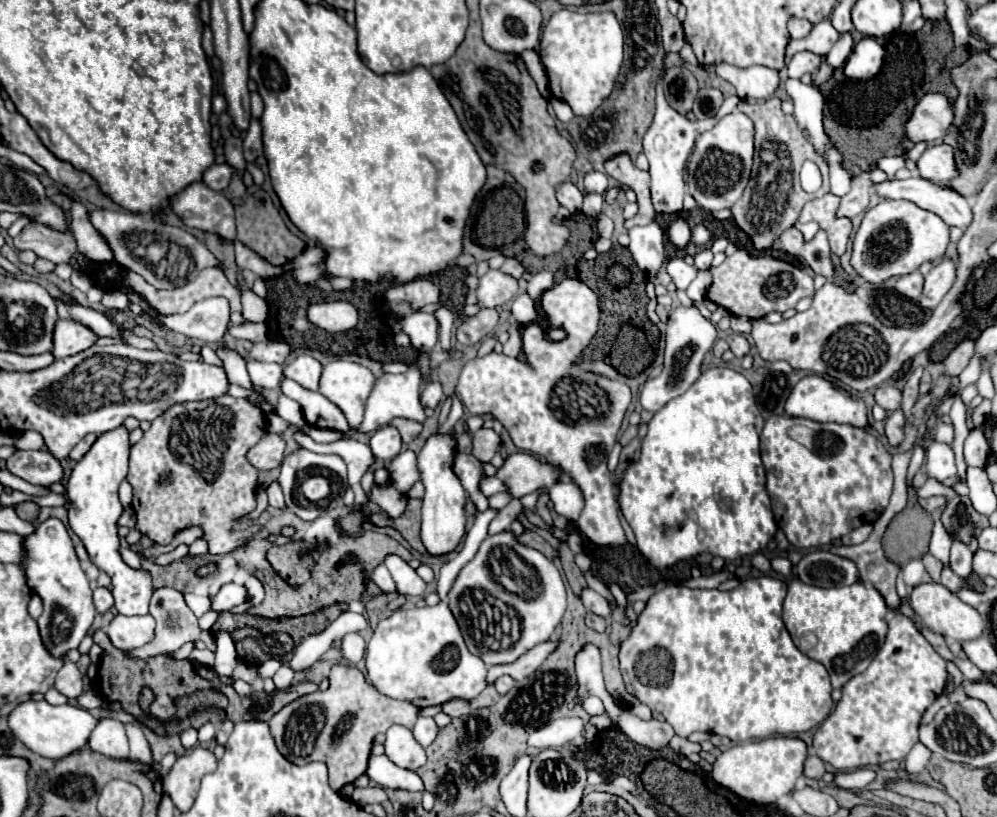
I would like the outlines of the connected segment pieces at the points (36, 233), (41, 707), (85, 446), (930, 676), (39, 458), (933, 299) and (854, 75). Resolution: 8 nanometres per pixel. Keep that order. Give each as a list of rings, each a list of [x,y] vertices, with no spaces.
[[[28,223],[16,237],[14,237],[16,249],[30,249],[38,257],[48,259],[52,263],[70,261],[72,253],[76,251],[76,241],[72,231],[60,233],[54,229],[48,229],[40,223]]]
[[[24,701],[18,707],[14,707],[14,711],[8,717],[10,729],[28,749],[56,761],[84,749],[88,745],[90,731],[94,731],[96,723],[98,721],[86,709],[80,709],[70,703],[54,707],[46,701]]]
[[[90,433],[90,435],[86,435],[72,451],[70,451],[70,459],[74,459],[74,461],[80,461],[84,455],[86,455],[86,451],[92,447],[92,443],[96,441],[96,435],[94,433]]]
[[[894,613],[894,617],[888,619],[886,643],[870,663],[870,667],[842,687],[842,699],[836,703],[834,711],[826,717],[826,721],[816,729],[814,733],[816,755],[838,771],[864,765],[880,765],[890,759],[904,759],[910,753],[910,749],[918,743],[918,727],[922,713],[944,691],[946,679],[948,679],[946,661],[932,649],[926,637],[916,631],[908,617],[904,617],[902,613]]]
[[[16,451],[6,461],[6,469],[32,485],[50,485],[62,479],[62,467],[48,451]]]
[[[942,259],[932,267],[932,271],[926,275],[924,291],[920,297],[920,305],[924,309],[934,309],[944,299],[944,295],[954,283],[954,273],[956,273],[956,265],[950,259]]]
[[[864,37],[850,53],[850,57],[844,65],[844,75],[848,79],[868,81],[880,72],[884,56],[885,49],[875,38]]]

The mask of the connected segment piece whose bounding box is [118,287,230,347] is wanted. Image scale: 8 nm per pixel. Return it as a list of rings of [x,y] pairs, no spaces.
[[[118,287],[118,291],[124,291],[132,303],[140,305],[146,313],[154,315],[166,327],[186,337],[200,339],[204,343],[216,343],[218,347],[224,345],[222,337],[226,333],[226,325],[230,319],[228,301],[224,297],[204,299],[196,303],[188,313],[182,313],[182,315],[158,315],[158,311],[154,311],[154,307],[150,307],[150,303],[142,299],[142,295],[134,295],[134,291],[126,291],[126,287]]]

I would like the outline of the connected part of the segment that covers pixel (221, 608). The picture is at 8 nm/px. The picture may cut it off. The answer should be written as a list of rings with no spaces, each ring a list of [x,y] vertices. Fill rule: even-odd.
[[[228,583],[228,585],[222,585],[220,591],[212,597],[212,611],[224,613],[224,611],[230,611],[232,607],[240,605],[242,601],[246,601],[246,589],[242,585]]]

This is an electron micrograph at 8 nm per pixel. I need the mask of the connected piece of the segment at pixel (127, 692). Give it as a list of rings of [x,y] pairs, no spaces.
[[[96,631],[94,633],[94,643],[98,643],[102,649],[104,649],[104,657],[100,661],[100,665],[104,665],[102,669],[102,691],[104,691],[104,697],[108,701],[116,701],[122,705],[122,709],[130,715],[134,715],[140,723],[144,723],[146,727],[152,727],[152,717],[146,715],[140,705],[138,705],[138,695],[140,695],[140,689],[144,685],[144,671],[164,671],[164,657],[148,657],[144,661],[136,661],[136,659],[130,659],[126,657],[124,651],[116,649],[110,639],[102,633],[102,631]]]

